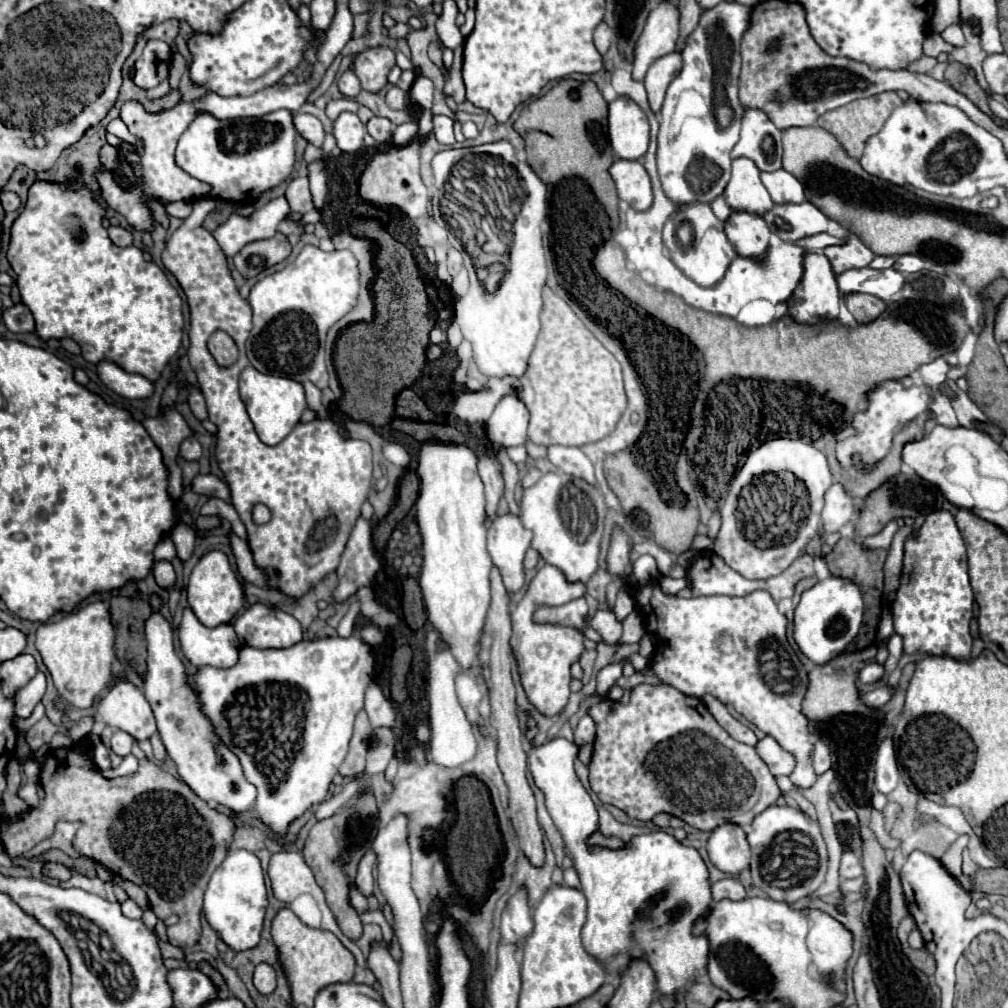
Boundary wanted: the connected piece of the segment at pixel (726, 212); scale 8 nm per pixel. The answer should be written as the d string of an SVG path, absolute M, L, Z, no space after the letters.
M717 197L717 201L713 201L711 203L711 209L713 209L713 213L717 215L717 219L721 219L723 223L729 219L729 215L731 215L731 209L725 205L725 199L723 197Z

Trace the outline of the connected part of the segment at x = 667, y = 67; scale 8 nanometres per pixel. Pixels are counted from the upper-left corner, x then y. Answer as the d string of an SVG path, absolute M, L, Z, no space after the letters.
M669 53L669 55L657 59L649 67L643 83L647 87L649 105L651 105L653 113L659 113L663 99L665 99L665 91L679 71L681 71L681 55L679 53Z

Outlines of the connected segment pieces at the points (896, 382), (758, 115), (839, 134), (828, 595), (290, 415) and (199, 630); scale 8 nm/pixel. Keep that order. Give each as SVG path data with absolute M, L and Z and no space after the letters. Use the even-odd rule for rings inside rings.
M887 379L879 385L875 385L871 391L867 391L867 409L865 411L857 411L853 415L853 427L855 427L855 435L847 437L845 441L837 441L835 449L837 449L837 459L841 463L841 467L853 467L855 465L855 455L861 461L861 471L869 473L875 469L875 465L889 453L891 449L891 441L893 435L907 423L911 421L919 421L923 417L923 413L929 409L929 397L931 397L931 389L925 387L903 387L901 379Z
M747 109L741 119L741 139L735 145L731 157L733 159L747 157L757 165L759 171L781 169L781 131L769 121L769 117L765 117L765 113ZM765 137L771 137L775 141L775 159L771 163L767 163L765 153L761 149Z
M887 91L887 93L879 93L879 95L873 95L873 97L865 97L865 99L857 99L849 105L843 105L843 107L837 107L825 115L819 117L817 125L827 129L831 135L837 137L837 141L841 143L841 147L847 151L849 157L855 157L859 159L861 153L863 153L863 147L865 147L865 141L867 137L871 137L873 133L877 133L881 129L881 125L885 123L885 119L889 117L889 113L899 107L903 101L897 97L895 91Z
M831 575L801 595L801 601L795 609L795 643L807 659L815 663L829 663L833 657L841 655L845 647L855 639L861 617L863 599L857 585L853 585L853 581L845 581L843 577Z
M251 365L245 367L241 373L239 391L243 403L247 405L247 413L255 425L255 431L261 437L261 441L265 441L265 445L277 445L277 441L283 441L287 433L293 429L293 425L299 423L301 413L307 409L305 389L299 381L287 377L263 375Z
M187 607L183 611L183 619L177 627L181 651L187 657L189 663L195 667L229 667L233 661L237 661L237 649L239 639L231 625L219 625L219 627L205 627L199 623L195 613Z

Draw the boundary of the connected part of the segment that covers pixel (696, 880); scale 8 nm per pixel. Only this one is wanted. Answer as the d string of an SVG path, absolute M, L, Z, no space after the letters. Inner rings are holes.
M557 739L529 749L527 763L535 785L545 793L547 811L563 835L573 865L579 867L577 873L587 899L587 921L581 929L583 947L615 977L629 969L631 961L647 961L655 973L657 993L677 1001L681 989L697 981L697 973L707 973L709 939L693 935L695 921L707 917L713 903L707 865L697 849L683 845L665 831L635 835L621 849L599 845L591 849L587 839L599 831L599 813L573 771L577 753L577 745ZM645 909L649 915L643 915ZM673 909L681 913L677 921L673 921Z

